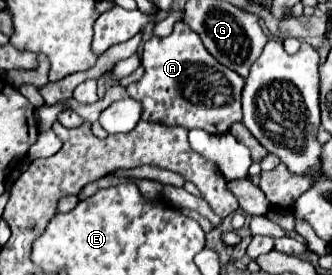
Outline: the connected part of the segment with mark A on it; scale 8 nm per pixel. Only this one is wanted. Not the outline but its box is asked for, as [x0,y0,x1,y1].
[36,19,244,135]

